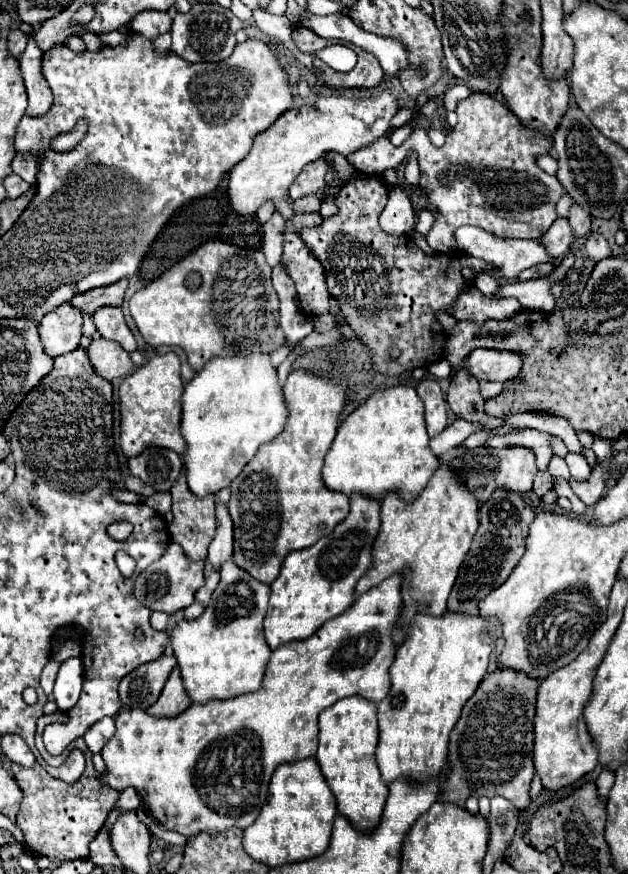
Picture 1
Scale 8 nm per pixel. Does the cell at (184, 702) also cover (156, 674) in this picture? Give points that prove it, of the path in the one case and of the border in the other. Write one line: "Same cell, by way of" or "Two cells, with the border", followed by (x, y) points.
Two cells, with the border (146, 711), (157, 702), (169, 676), (177, 667)

